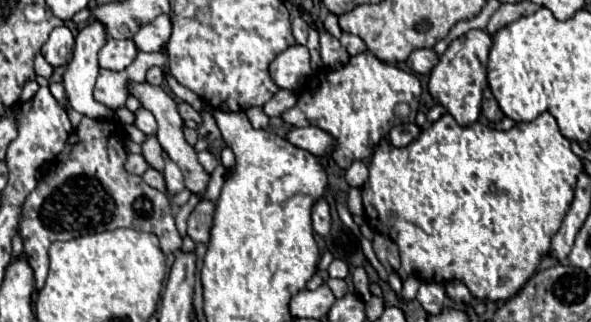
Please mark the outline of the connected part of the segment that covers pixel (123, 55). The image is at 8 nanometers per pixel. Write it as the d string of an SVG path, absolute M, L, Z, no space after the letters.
M108 39L106 45L100 49L100 67L122 71L134 61L136 55L138 55L138 49L132 39L122 39L122 41Z

